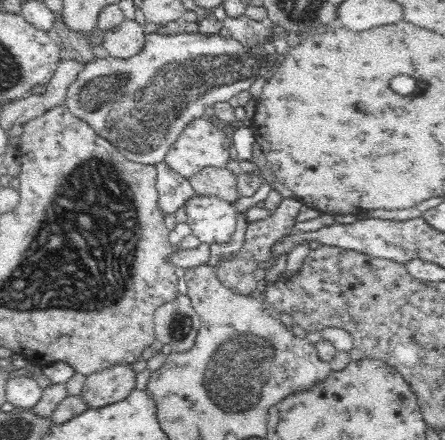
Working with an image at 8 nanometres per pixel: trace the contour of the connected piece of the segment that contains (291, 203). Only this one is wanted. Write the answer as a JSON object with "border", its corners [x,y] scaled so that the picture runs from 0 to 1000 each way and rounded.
{"border":[[[636,450],[613,489],[593,500],[557,507],[544,570],[578,593],[602,593],[611,559],[629,539],[665,527],[661,493],[679,461],[670,452]]]}

